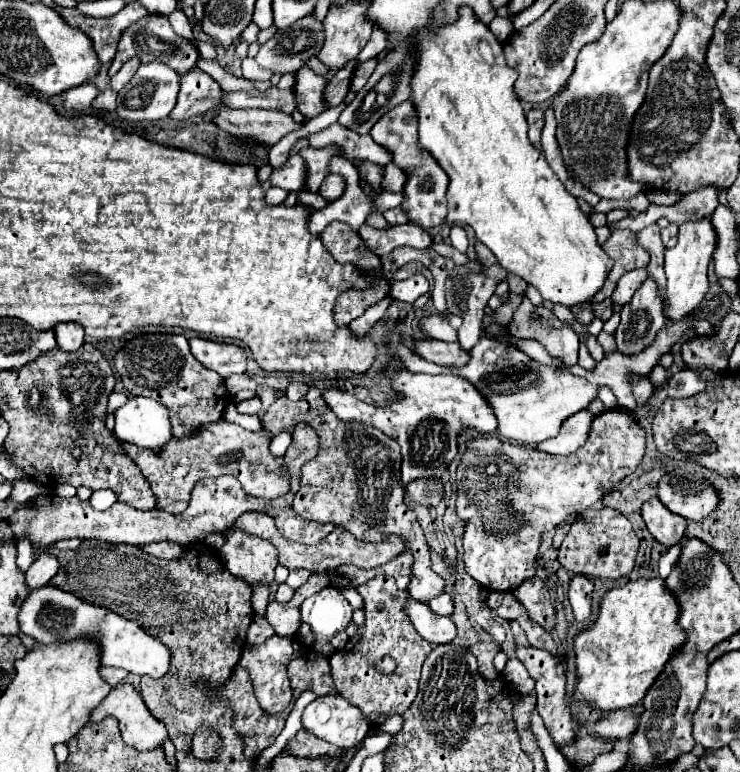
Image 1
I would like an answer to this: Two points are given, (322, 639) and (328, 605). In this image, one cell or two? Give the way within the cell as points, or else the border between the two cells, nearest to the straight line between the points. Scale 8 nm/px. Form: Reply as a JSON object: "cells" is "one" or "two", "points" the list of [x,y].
{"cells":"one","points":[[326,622]]}

